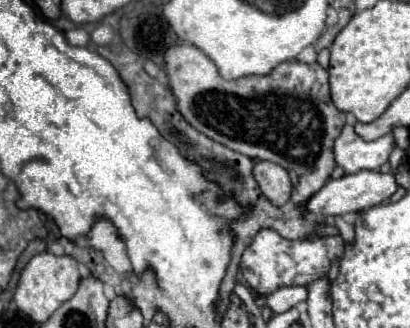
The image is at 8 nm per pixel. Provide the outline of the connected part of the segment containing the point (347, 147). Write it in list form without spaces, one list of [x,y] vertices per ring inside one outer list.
[[[350,123],[344,125],[340,137],[334,141],[334,159],[344,173],[358,173],[362,169],[378,171],[386,161],[394,147],[392,135],[384,135],[376,141],[362,141]]]

